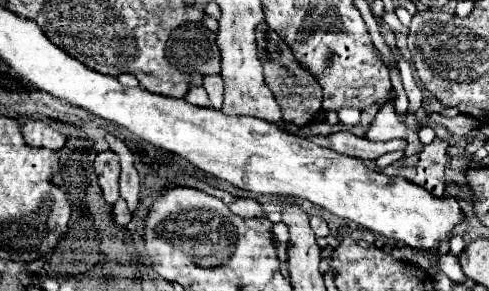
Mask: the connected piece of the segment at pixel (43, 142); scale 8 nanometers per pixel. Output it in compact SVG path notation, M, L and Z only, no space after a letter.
M27 122L21 128L21 134L25 138L25 144L33 148L47 148L57 152L65 146L65 136L61 136L57 130L53 130L45 122Z

